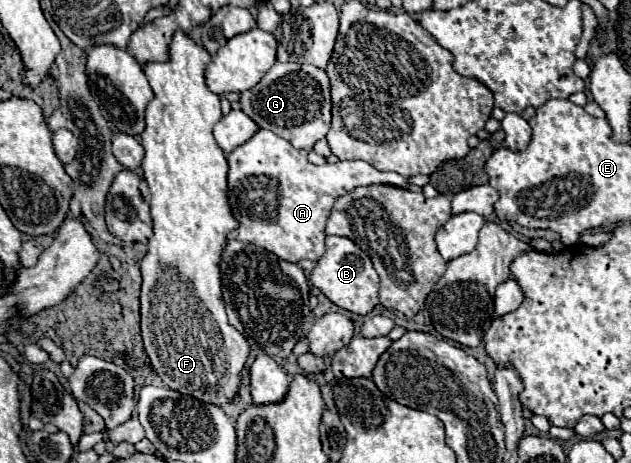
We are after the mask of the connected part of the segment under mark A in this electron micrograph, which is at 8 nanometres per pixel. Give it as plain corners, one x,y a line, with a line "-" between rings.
262,128
248,142
230,152
226,160
230,168
228,198
234,218
240,222
228,238
260,246
288,262
298,262
302,258
316,260
324,254
324,222
338,196
358,186
372,184
410,186
408,178
396,172
380,172
364,160
340,160
336,164
314,166
288,140

